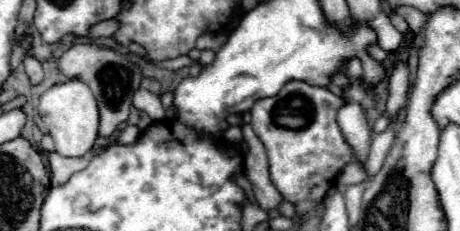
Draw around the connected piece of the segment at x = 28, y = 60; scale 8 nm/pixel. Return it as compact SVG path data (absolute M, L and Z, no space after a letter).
M28 53L24 55L24 69L26 69L26 73L28 73L28 77L30 77L32 83L40 83L40 81L42 81L44 71L42 71L42 67L40 67L40 61L34 59L34 57L28 55Z

